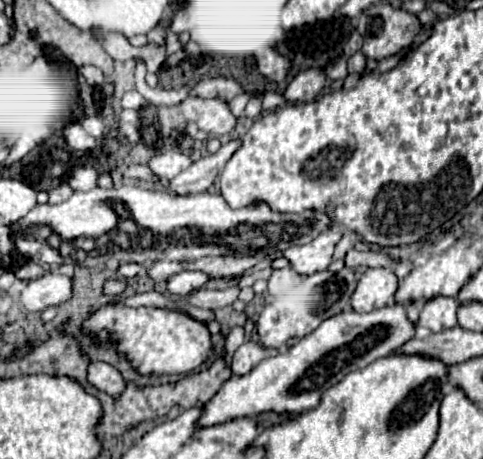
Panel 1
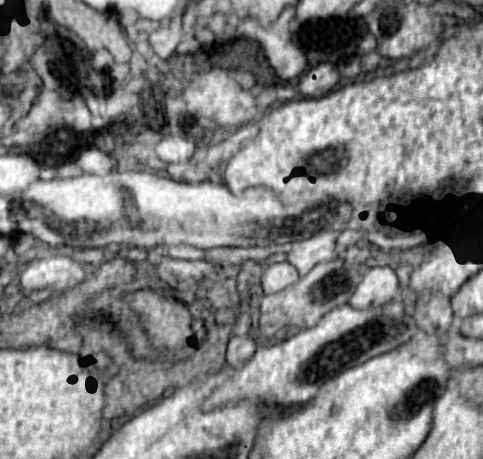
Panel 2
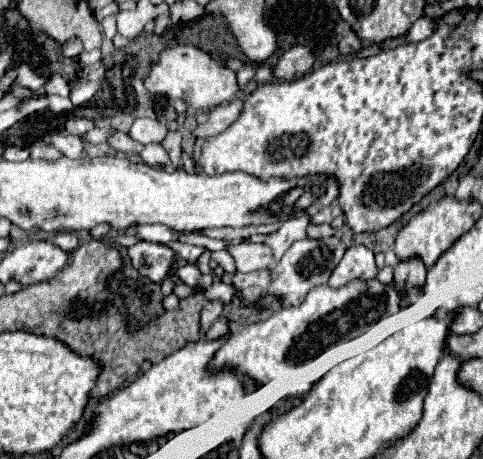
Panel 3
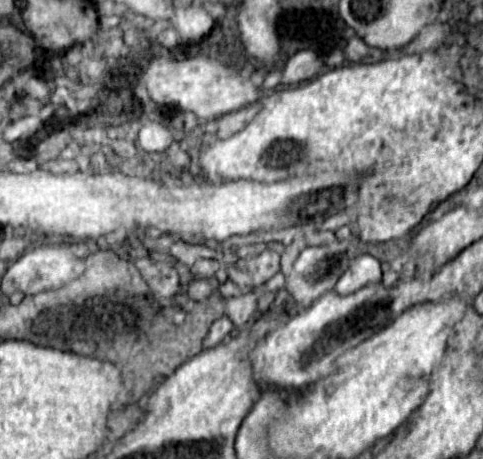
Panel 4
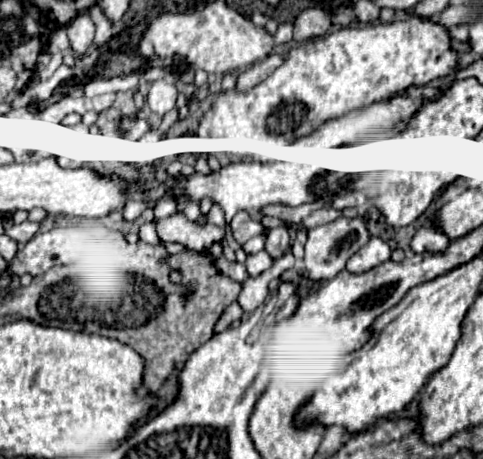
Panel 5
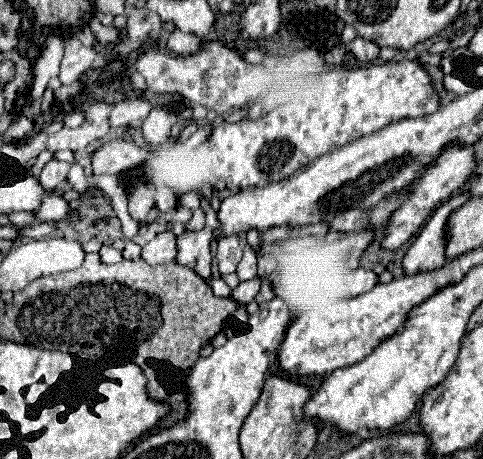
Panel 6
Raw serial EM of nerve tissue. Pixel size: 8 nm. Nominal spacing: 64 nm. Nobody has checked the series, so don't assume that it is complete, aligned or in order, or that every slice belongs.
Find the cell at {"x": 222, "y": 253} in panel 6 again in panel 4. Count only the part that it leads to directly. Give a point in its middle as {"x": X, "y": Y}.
{"x": 248, "y": 252}

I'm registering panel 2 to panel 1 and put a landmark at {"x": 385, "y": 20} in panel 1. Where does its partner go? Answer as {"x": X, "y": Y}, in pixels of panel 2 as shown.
{"x": 400, "y": 20}

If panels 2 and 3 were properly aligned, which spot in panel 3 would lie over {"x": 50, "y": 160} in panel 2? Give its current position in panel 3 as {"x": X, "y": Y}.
{"x": 19, "y": 143}

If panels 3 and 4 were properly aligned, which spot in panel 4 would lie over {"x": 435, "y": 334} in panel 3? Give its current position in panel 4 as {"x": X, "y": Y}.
{"x": 432, "y": 329}

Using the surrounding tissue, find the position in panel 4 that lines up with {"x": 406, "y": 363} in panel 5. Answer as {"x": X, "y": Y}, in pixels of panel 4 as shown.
{"x": 394, "y": 387}

